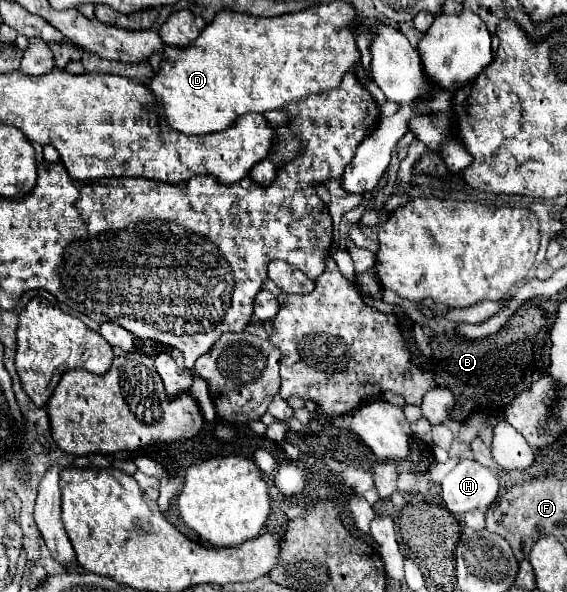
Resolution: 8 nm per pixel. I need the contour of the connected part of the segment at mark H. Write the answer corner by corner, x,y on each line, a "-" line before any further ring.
461,460
443,480
443,502
449,510
449,514
453,516
463,516
465,512
471,512
471,510
487,510
495,498
497,498
497,492
499,492
499,482
497,482
497,476
495,472
491,472
489,468
481,466
479,462
475,460

